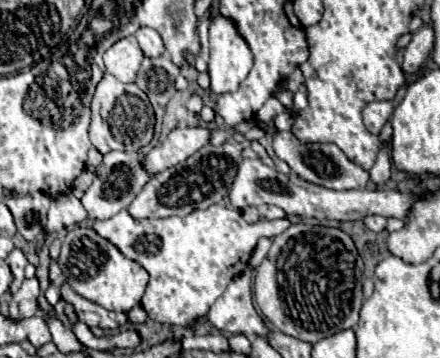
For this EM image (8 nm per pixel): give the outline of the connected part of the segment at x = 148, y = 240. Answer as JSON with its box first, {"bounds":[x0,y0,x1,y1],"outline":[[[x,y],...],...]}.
{"bounds":[94,196,290,327],"outline":[[[225,196],[208,209],[192,211],[186,217],[154,219],[154,225],[148,219],[138,221],[128,211],[120,211],[106,221],[94,221],[94,231],[148,271],[150,279],[142,295],[148,317],[158,323],[186,327],[202,319],[226,285],[246,269],[248,255],[260,237],[276,237],[290,225],[288,217],[248,225]]]}

